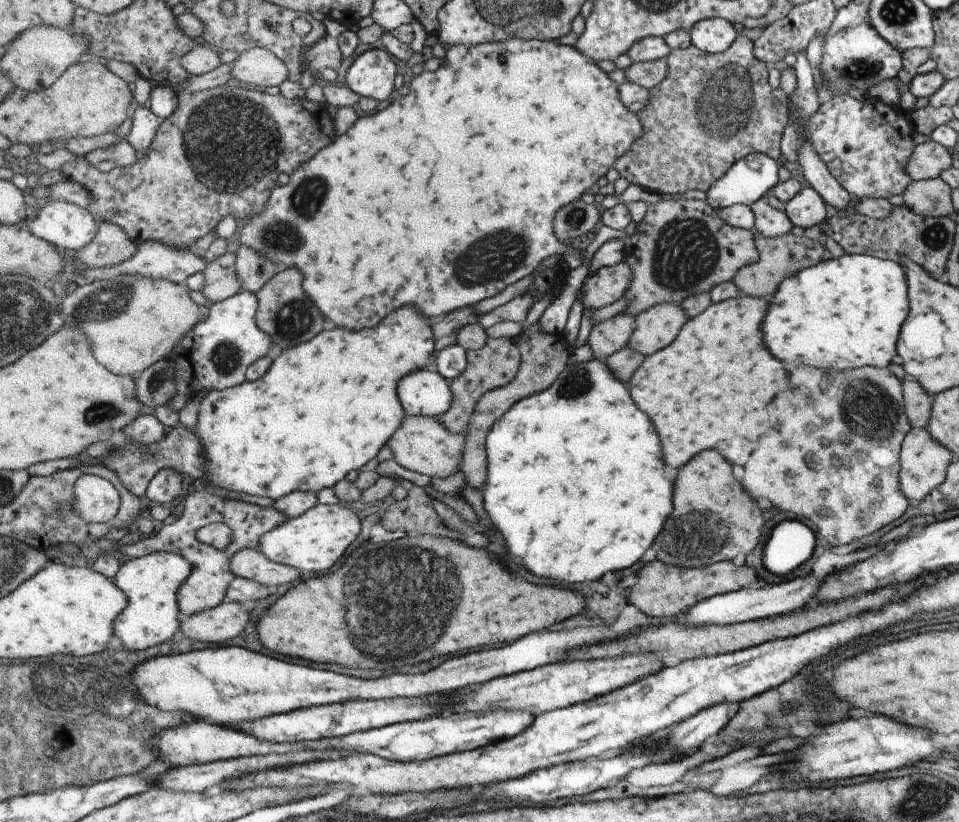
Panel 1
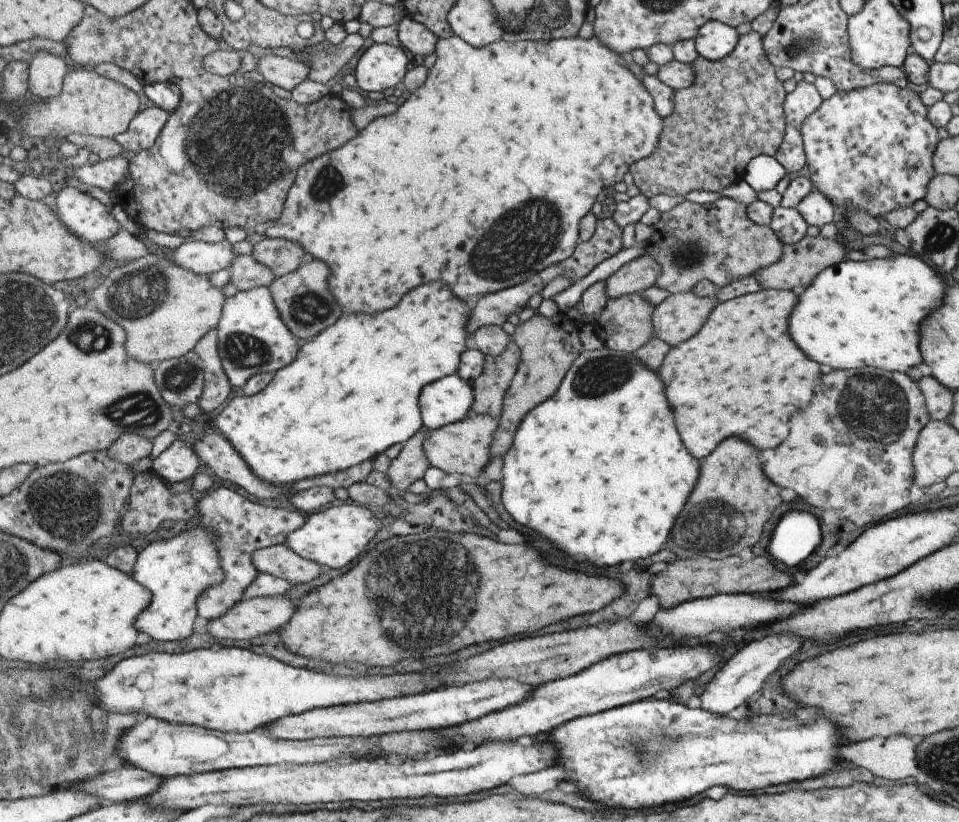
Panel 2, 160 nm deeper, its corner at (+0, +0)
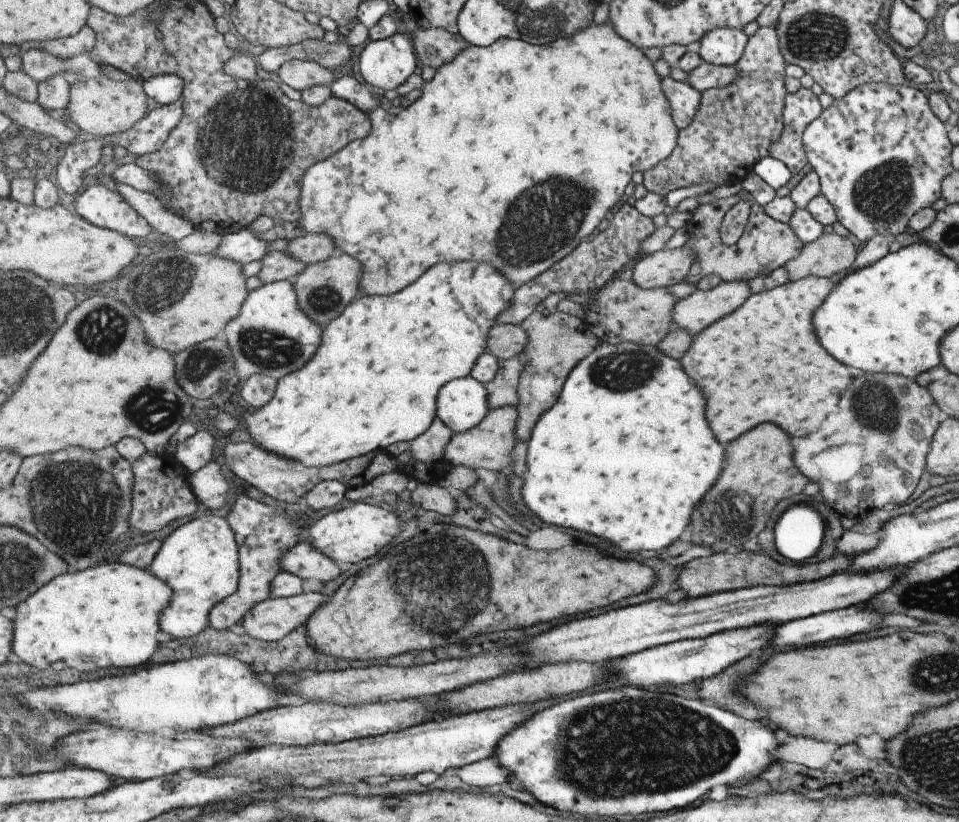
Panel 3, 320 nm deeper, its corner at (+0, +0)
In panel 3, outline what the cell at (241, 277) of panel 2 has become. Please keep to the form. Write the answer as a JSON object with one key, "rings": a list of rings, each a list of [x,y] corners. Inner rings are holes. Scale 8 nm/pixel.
{"rings":[[[271,251],[262,259],[262,267],[257,277],[263,284],[294,281],[307,267],[304,260],[299,260],[289,251]]]}

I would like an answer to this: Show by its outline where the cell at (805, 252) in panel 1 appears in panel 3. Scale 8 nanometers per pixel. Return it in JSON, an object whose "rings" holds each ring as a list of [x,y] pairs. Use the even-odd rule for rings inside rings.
{"rings":[[[835,233],[821,234],[819,238],[805,243],[795,258],[783,265],[788,281],[809,276],[830,277],[845,272],[855,260],[855,247],[847,237]]]}

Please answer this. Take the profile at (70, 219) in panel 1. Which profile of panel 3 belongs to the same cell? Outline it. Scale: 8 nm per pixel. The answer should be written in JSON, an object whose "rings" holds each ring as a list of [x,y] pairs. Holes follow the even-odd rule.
{"rings":[[[98,183],[83,189],[75,198],[74,208],[89,222],[116,230],[131,238],[145,238],[153,232],[151,224],[116,190]]]}

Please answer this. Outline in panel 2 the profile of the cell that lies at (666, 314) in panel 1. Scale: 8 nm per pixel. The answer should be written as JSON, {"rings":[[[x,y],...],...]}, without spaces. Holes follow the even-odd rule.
{"rings":[[[692,290],[671,294],[651,313],[652,336],[676,347],[703,326],[717,303],[715,295],[700,297]]]}

